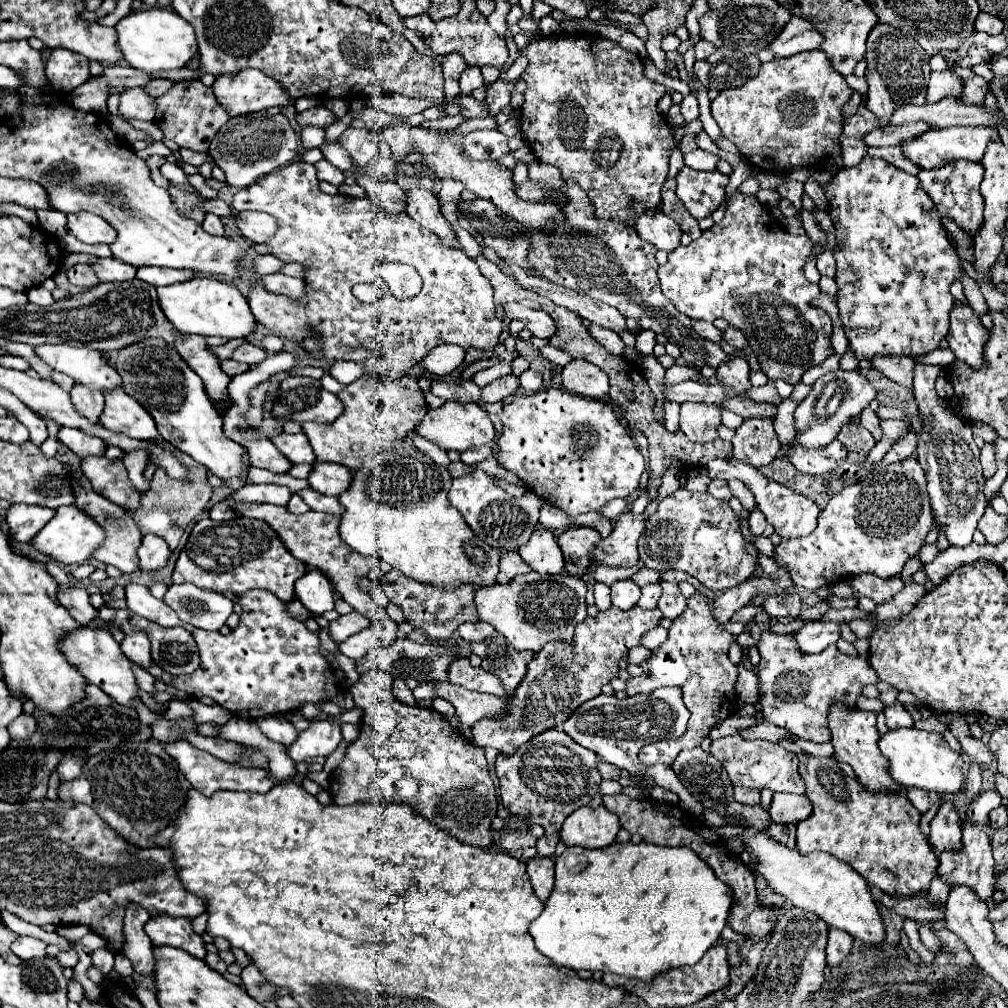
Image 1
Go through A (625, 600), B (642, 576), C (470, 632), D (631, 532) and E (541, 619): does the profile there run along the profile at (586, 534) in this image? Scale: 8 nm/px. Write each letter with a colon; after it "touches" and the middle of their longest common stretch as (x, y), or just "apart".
A: apart
B: apart
C: apart
D: touches (592, 550)
E: touches (572, 575)

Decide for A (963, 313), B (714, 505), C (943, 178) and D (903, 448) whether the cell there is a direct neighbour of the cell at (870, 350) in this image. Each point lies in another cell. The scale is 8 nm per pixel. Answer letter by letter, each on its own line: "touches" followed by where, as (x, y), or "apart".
A: touches (949, 321)
B: apart
C: touches (929, 198)
D: apart

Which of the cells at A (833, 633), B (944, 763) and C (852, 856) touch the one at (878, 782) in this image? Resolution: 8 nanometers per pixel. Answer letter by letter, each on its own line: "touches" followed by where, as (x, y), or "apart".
A: apart
B: touches (889, 765)
C: touches (871, 791)

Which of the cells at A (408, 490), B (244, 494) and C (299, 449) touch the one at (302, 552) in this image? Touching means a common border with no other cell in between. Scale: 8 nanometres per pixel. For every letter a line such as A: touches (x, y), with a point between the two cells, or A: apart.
A: touches (350, 546)
B: touches (261, 503)
C: apart

